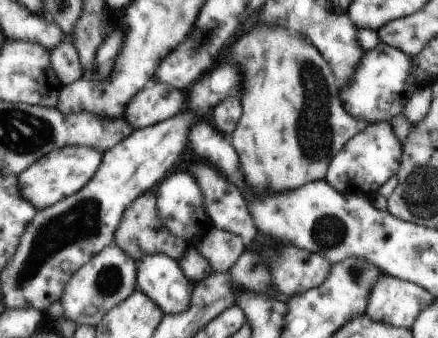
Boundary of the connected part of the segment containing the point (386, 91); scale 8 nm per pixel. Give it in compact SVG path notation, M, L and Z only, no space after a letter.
M381 40L371 51L362 55L360 65L355 70L356 73L352 73L349 81L339 89L339 97L346 112L368 123L390 121L393 116L403 112L406 104L420 86L417 74L413 72L414 63L416 63L414 57L408 56L400 49L394 48Z

